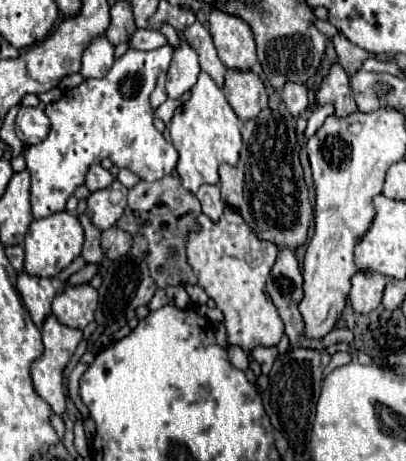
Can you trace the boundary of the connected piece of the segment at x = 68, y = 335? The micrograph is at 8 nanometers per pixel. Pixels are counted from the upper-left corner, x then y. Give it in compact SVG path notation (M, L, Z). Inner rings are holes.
M49 315L43 325L41 325L41 335L43 335L43 355L39 359L35 359L35 363L31 365L31 379L33 379L33 387L35 391L51 405L53 413L63 415L65 411L65 393L63 393L63 369L67 365L67 361L71 359L71 355L75 353L83 333L79 329L71 329L67 325L61 325L53 315Z

